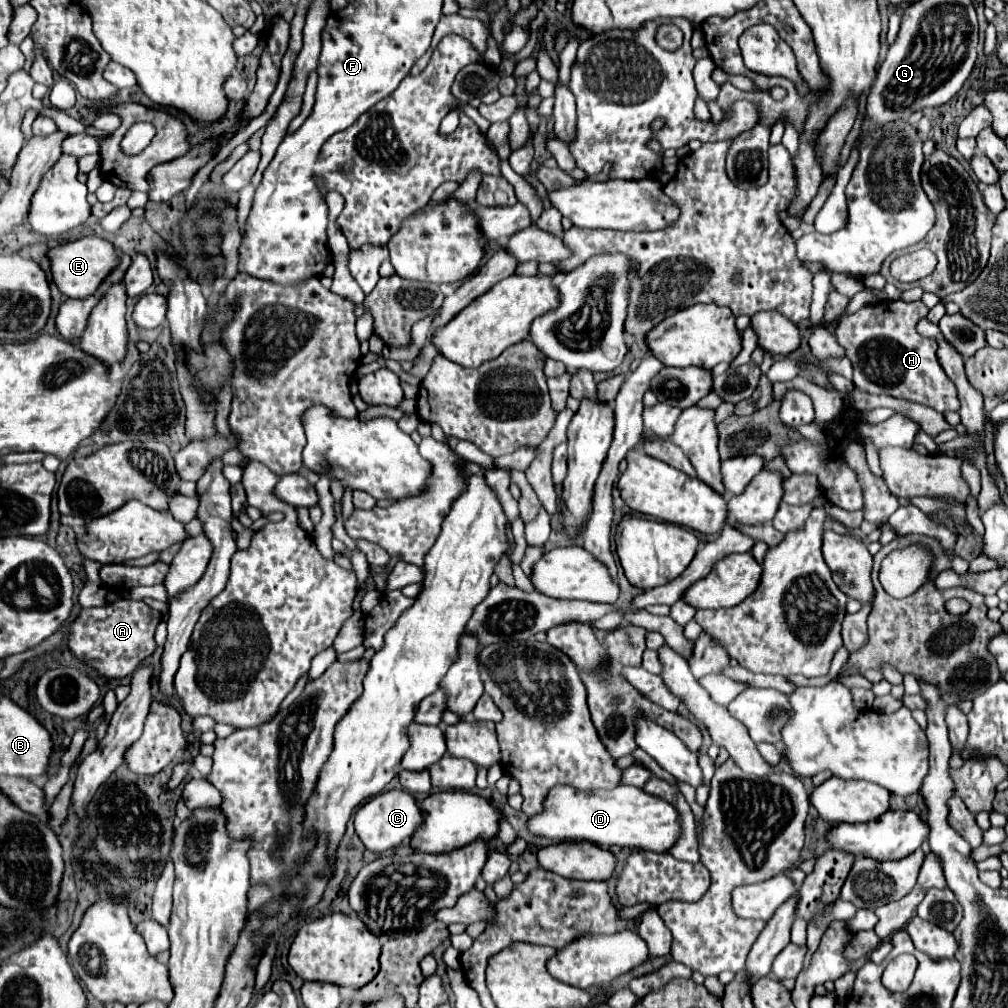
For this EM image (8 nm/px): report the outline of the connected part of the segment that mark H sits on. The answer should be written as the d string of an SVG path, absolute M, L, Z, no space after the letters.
M883 301L847 315L837 325L837 341L853 363L853 385L865 393L885 393L927 405L939 413L961 407L953 381L937 361L937 339L917 333L915 325L927 315L923 301Z

